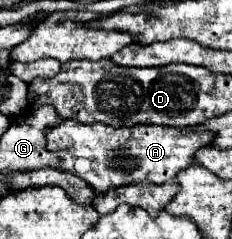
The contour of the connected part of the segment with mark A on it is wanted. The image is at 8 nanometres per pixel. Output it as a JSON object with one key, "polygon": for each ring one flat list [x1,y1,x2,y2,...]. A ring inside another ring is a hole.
{"polygon":[[76,118,62,120,48,128,46,148,60,158,58,170,72,172,86,180,96,192,104,194,110,188,120,188,132,182,150,180,164,184,172,180,180,170,194,164,194,152,212,142,210,132,192,132,188,128,164,128,164,126,124,126,112,128,104,124,88,126]]}

